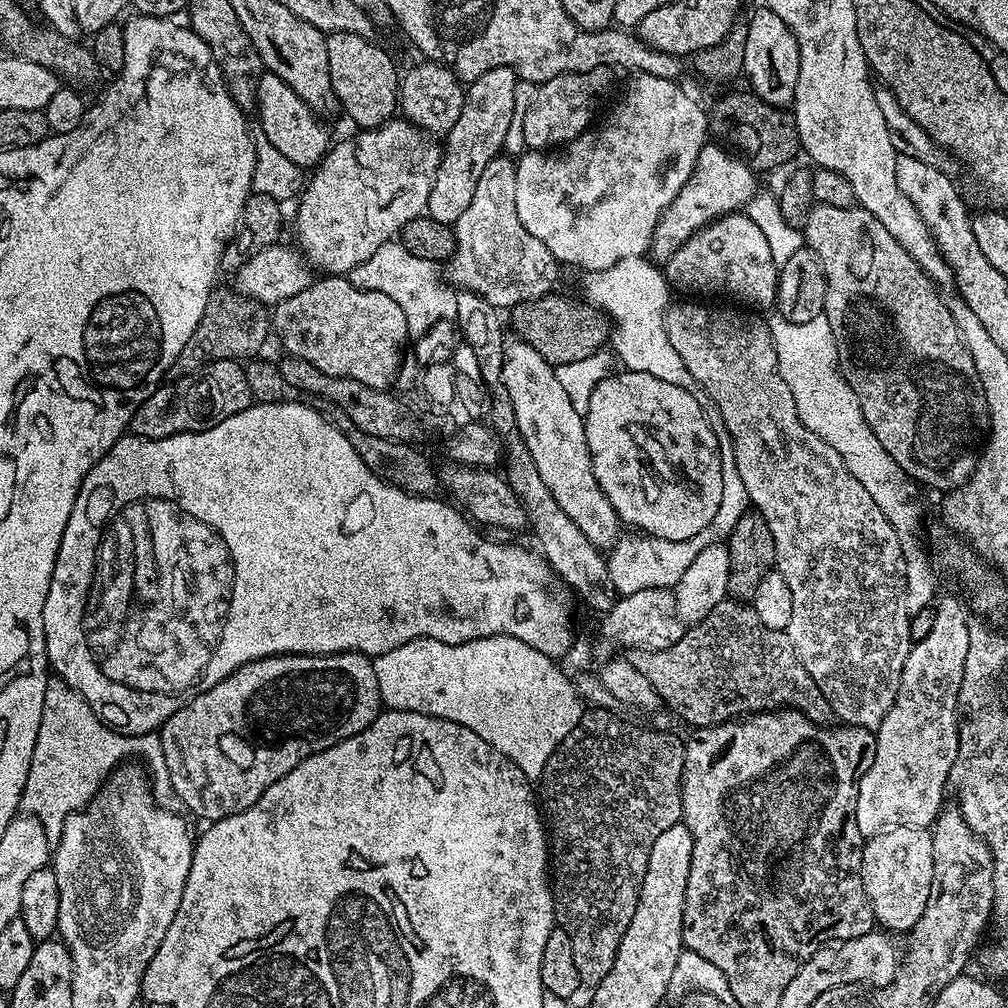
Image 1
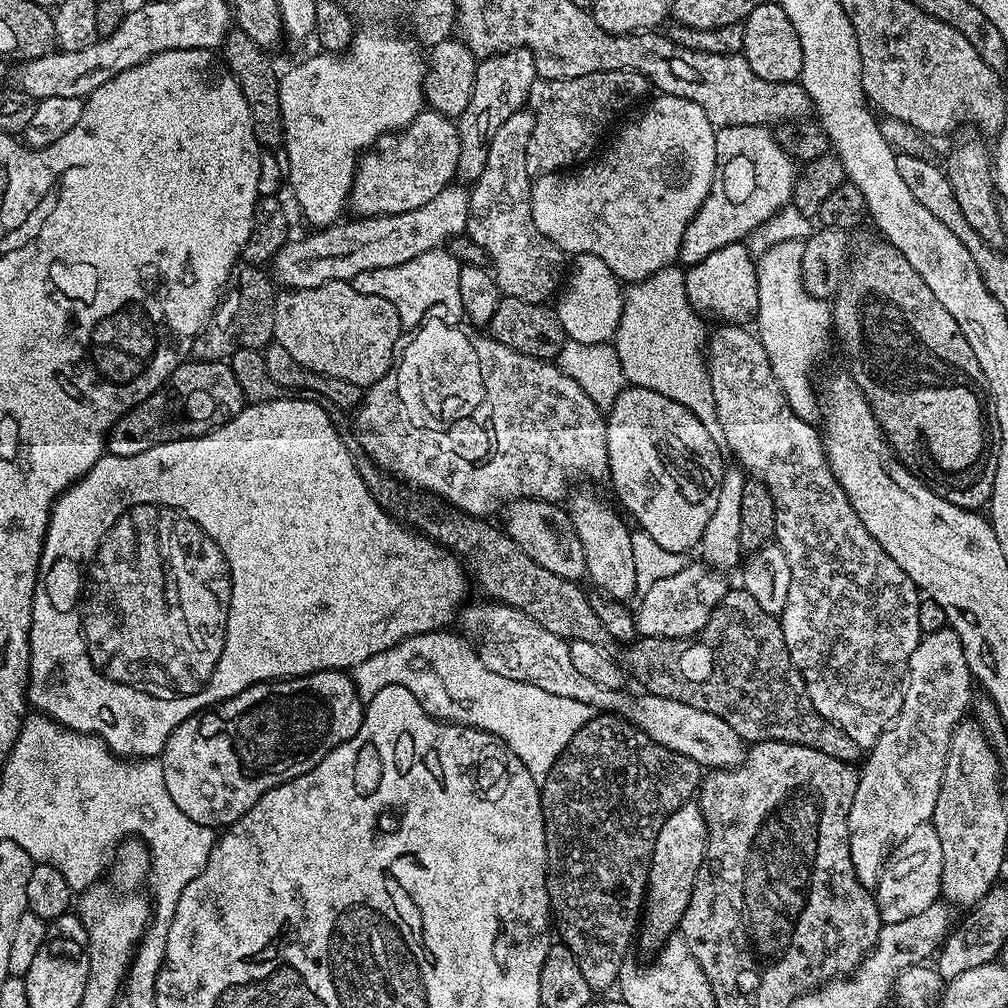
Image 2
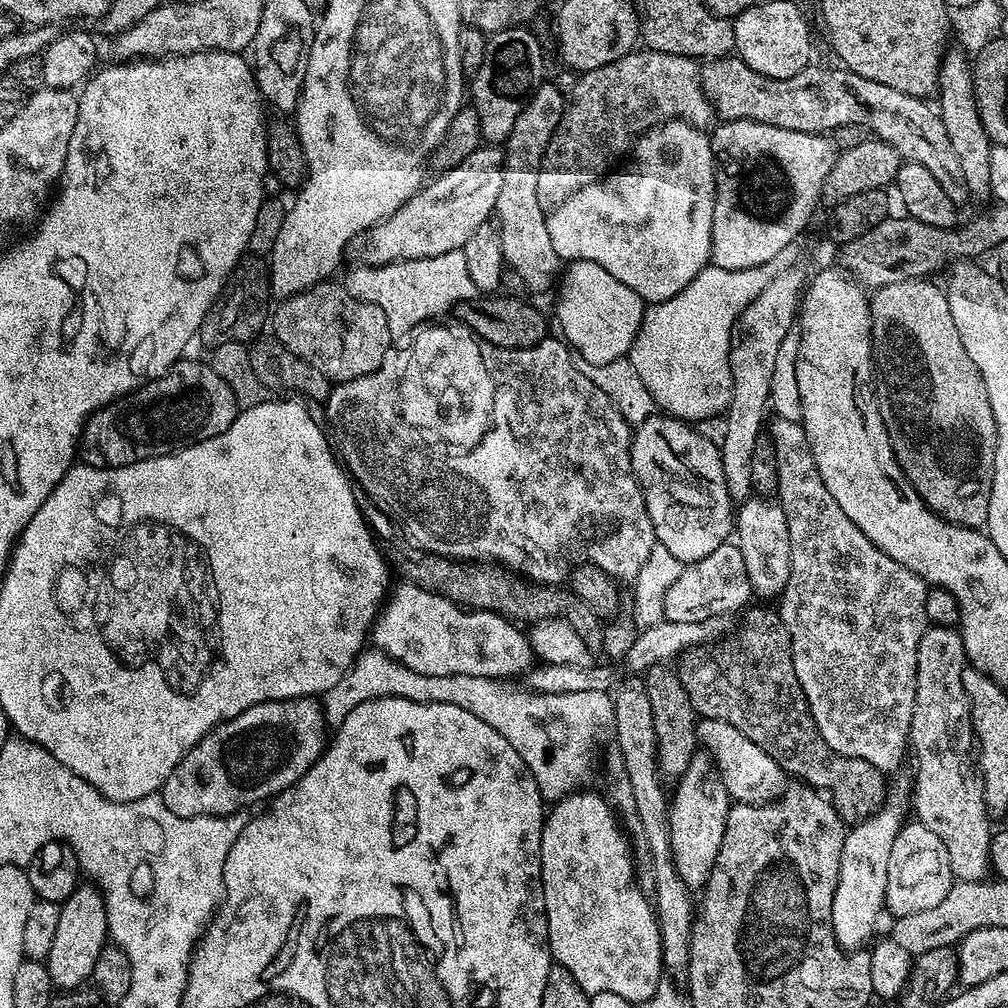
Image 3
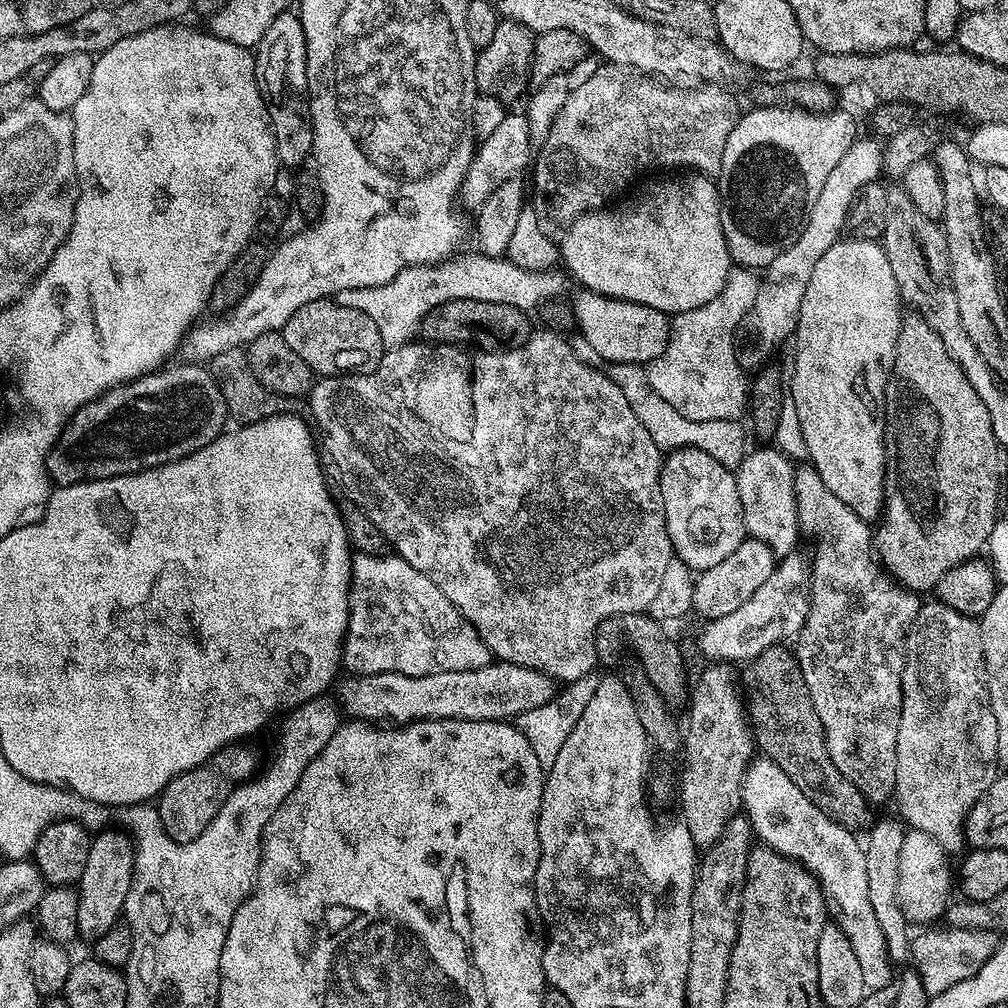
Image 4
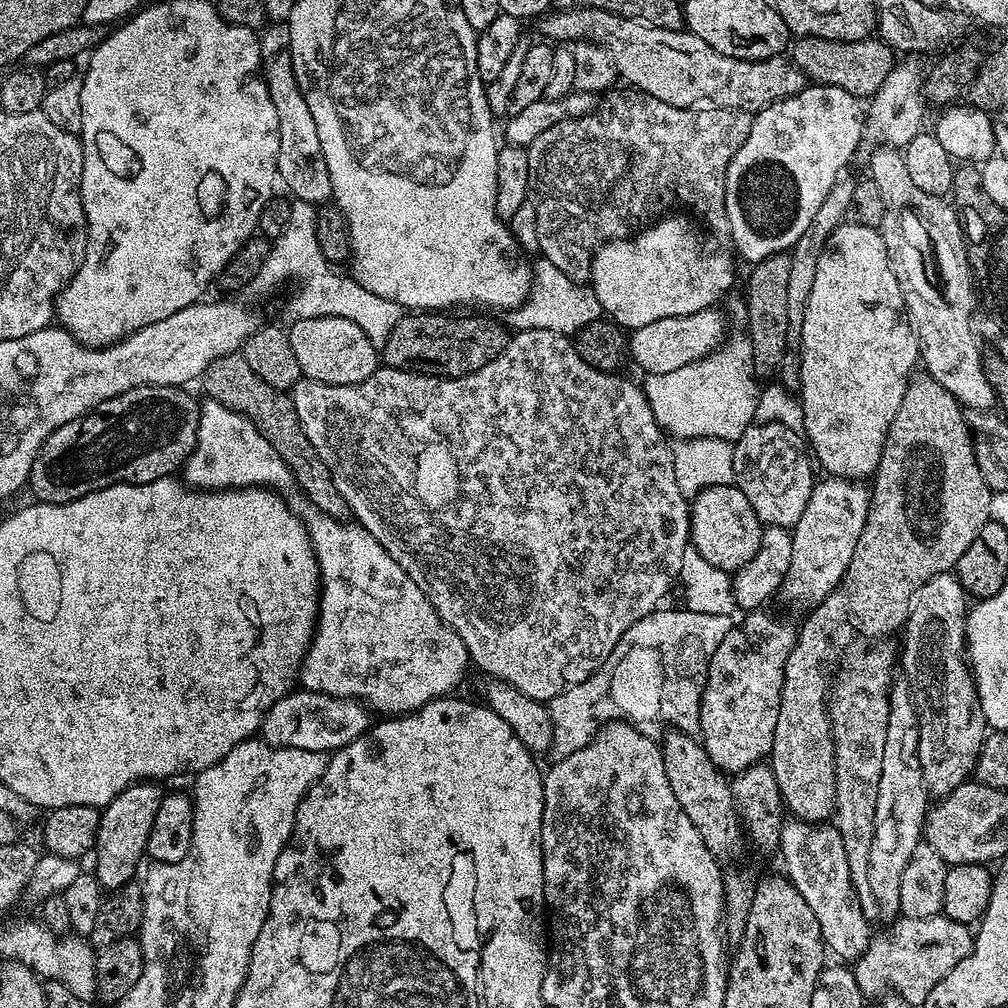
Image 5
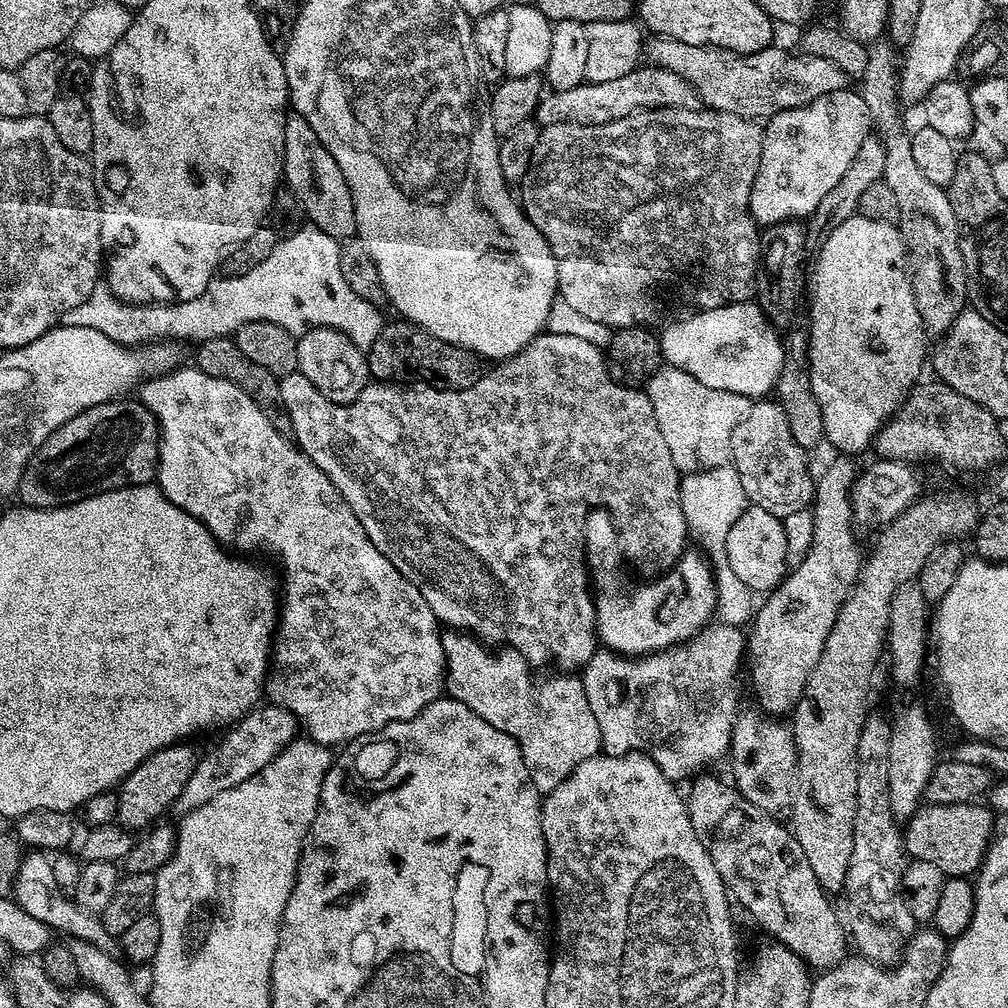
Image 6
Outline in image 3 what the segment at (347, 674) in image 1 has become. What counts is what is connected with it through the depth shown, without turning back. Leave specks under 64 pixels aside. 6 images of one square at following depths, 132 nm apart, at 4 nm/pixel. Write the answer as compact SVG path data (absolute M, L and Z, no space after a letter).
M303 696L293 700L258 702L250 710L242 710L238 718L230 718L217 728L205 734L174 766L174 774L166 778L162 789L164 805L182 818L199 816L234 816L243 813L243 808L256 804L259 800L271 801L273 796L284 791L321 756L326 747L326 725L321 701L315 696Z

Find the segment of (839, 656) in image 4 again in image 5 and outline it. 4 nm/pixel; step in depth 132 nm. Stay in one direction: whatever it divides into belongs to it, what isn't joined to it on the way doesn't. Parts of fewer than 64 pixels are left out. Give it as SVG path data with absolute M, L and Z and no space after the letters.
M880 642L872 648L869 652L864 652L840 677L835 677L834 683L830 688L830 699L828 701L828 717L832 723L832 737L836 743L836 811L834 813L834 826L842 834L842 844L846 846L846 862L850 862L850 878L854 882L854 890L858 894L858 902L862 906L862 914L866 914L869 922L877 919L878 913L876 911L876 903L874 902L874 893L870 890L870 846L874 843L874 806L878 806L878 781L882 779L882 753L886 746L886 724L890 722L890 702L888 701L888 687L891 686L894 673L898 668L898 648L892 642Z

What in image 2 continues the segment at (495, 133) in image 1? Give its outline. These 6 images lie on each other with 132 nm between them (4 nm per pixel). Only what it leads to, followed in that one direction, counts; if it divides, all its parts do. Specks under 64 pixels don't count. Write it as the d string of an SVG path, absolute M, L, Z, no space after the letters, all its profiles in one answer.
M511 48L496 56L485 56L477 63L474 78L474 94L470 94L470 106L458 117L460 149L456 176L464 182L475 182L486 170L486 158L490 155L490 141L498 126L510 118L510 114L521 111L532 92L532 83L537 83L534 54L525 48Z

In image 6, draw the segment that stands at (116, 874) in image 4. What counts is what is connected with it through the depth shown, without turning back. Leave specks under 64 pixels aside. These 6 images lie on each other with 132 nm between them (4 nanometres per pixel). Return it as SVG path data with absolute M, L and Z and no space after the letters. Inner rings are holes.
M191 743L171 744L168 748L158 750L150 758L146 758L135 770L125 778L118 788L119 823L129 830L147 829L153 822L159 821L167 808L176 803L178 794L188 784L189 778L196 773L198 752L191 748ZM160 816L160 817L159 817ZM152 820L152 821L151 821Z

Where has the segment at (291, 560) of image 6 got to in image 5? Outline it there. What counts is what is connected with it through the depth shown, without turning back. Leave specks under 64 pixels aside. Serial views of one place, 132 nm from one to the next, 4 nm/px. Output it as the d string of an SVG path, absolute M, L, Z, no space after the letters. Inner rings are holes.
M205 399L200 404L200 425L194 450L184 463L182 476L193 489L223 490L225 488L267 488L280 494L293 491L292 469L258 434L254 422L241 412L222 406L222 402ZM311 506L305 509L304 528L320 564L320 612L316 615L312 645L300 664L299 687L305 692L359 700L373 713L384 712L380 714L407 714L434 698L455 693L452 691L459 686L464 671L470 668L468 651L455 630L442 622L426 594L418 590L414 578L386 554L382 542L359 522L335 520Z

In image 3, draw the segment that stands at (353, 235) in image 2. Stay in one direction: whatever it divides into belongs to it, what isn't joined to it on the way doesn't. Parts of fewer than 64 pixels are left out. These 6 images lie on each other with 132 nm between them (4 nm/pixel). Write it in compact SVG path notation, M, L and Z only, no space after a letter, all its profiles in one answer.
M481 146L474 149L461 164L449 167L436 181L420 189L412 200L404 203L395 214L369 228L363 237L364 260L368 266L393 264L399 260L434 258L438 254L458 252L466 238L478 226L493 219L498 194L502 191L505 149Z

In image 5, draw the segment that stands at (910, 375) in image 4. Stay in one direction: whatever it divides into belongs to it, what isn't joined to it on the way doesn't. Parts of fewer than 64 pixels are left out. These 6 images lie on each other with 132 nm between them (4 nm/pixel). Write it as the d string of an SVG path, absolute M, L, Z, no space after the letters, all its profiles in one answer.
M919 376L908 381L902 406L898 406L894 422L890 422L890 430L882 446L882 458L870 484L868 517L866 526L862 528L862 538L858 538L854 558L850 558L850 566L839 586L805 615L808 617L804 625L799 625L796 645L786 658L770 767L774 770L774 778L778 778L778 790L784 799L785 809L795 819L805 820L808 824L831 821L836 811L836 743L828 717L830 676L829 680L827 676L832 639L847 628L861 632L872 641L891 637L888 636L891 632L899 633L908 621L908 607L914 590L938 574L952 572L958 558L966 554L970 542L978 538L978 530L982 530L990 518L993 493L986 486L986 478L982 478L982 470L978 470L969 417L952 393L934 382L932 376Z

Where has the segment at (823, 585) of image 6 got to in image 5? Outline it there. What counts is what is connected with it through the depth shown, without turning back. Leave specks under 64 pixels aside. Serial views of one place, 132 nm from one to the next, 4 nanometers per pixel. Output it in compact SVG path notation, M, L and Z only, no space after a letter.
M752 610L745 616L748 617L741 624L739 621L738 627L732 627L730 634L726 634L726 638L722 638L722 643L718 646L718 650L714 650L714 658L710 658L708 677L706 678L706 686L702 694L702 706L700 707L699 739L703 743L706 754L710 754L714 766L718 766L720 771L725 774L739 774L746 771L752 764L761 763L765 758L771 757L772 747L774 746L774 726L778 726L778 714L780 713L780 703L782 702L782 682L784 681L784 671L786 670L786 658L790 654L792 647L796 645L796 634L798 631L795 623L793 625L787 624L786 621L779 620L776 616L771 616L768 610Z

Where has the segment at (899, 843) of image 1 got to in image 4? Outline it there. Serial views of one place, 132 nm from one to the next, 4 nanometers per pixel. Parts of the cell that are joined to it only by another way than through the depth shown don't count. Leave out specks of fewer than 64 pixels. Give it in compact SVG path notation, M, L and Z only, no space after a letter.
M905 831L902 854L898 861L898 902L909 925L928 926L947 913L950 903L948 895L954 892L954 868L948 865L948 860L949 853L944 852L942 846L930 838L930 834Z

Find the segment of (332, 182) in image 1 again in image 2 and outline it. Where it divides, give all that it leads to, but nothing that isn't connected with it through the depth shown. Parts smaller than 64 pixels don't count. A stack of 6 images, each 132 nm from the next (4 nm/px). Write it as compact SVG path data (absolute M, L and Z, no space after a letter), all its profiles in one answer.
M425 110L414 118L414 122L399 132L380 137L371 150L361 155L356 173L352 179L350 208L357 217L393 216L406 210L418 210L418 206L426 206L434 194L438 194L453 183L458 166L458 150L460 149L460 129L457 121L451 116L443 116L431 110Z

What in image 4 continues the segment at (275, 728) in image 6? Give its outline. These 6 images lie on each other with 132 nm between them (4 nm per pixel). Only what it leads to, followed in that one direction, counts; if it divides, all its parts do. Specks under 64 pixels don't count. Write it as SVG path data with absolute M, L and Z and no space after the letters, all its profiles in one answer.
M493 660L477 670L442 670L442 674L426 674L425 676L407 676L397 672L383 672L369 676L355 674L341 679L335 689L340 699L338 708L345 717L356 722L371 722L377 726L399 726L413 724L415 720L462 720L462 721L496 721L514 720L517 716L544 706L556 696L558 686L551 676L544 675L530 667L518 666L517 663L506 663Z

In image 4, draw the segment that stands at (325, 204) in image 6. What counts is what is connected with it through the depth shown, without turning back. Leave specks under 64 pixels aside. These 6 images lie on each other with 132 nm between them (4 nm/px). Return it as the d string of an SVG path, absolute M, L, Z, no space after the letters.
M292 10L278 14L278 18L274 18L274 22L270 22L270 27L266 29L266 34L262 34L262 38L256 43L254 55L256 58L256 85L264 99L264 105L268 111L268 117L270 118L272 133L276 136L277 161L279 161L283 167L285 164L286 167L292 168L291 170L299 169L301 165L303 165L300 163L302 163L304 159L307 161L312 154L312 115L310 114L310 106L308 105L308 79L306 78L306 34L302 30L302 22L300 21L299 15Z

